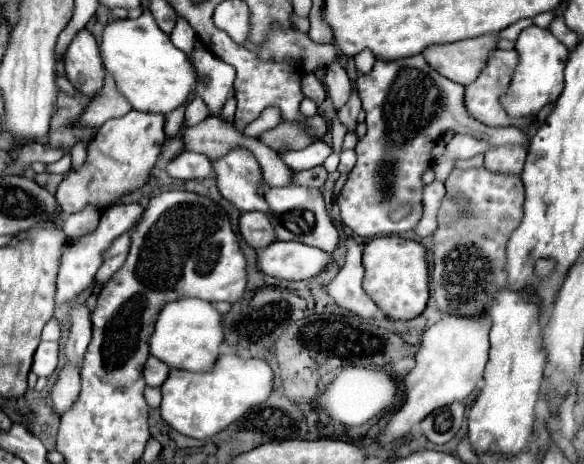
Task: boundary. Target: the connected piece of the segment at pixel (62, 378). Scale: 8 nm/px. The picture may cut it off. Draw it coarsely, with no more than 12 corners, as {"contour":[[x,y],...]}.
{"contour":[[66,364],[52,390],[62,416],[80,392],[80,368]]}

